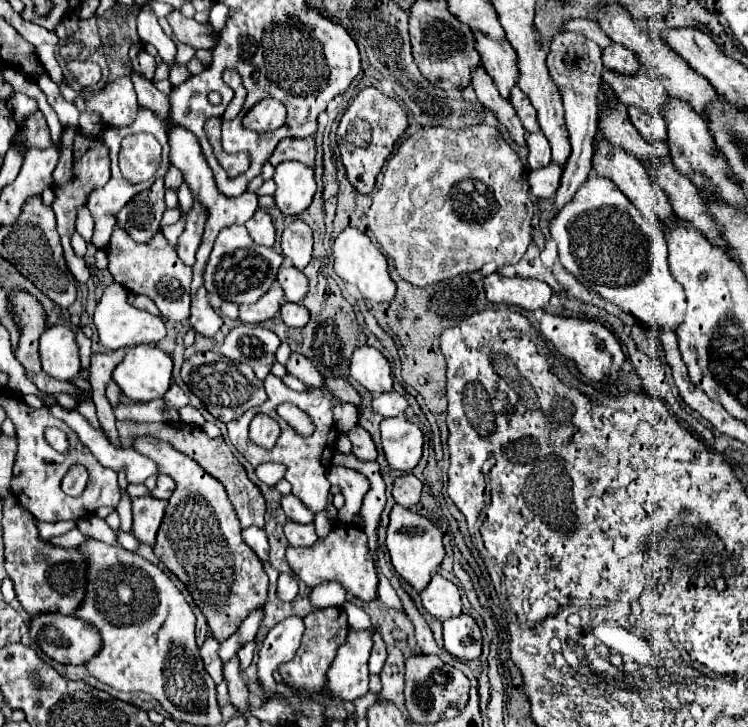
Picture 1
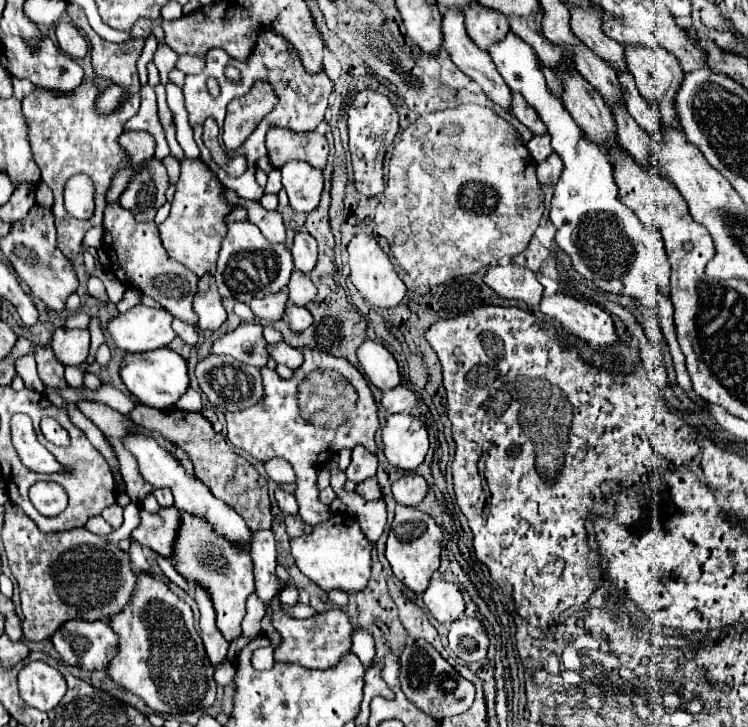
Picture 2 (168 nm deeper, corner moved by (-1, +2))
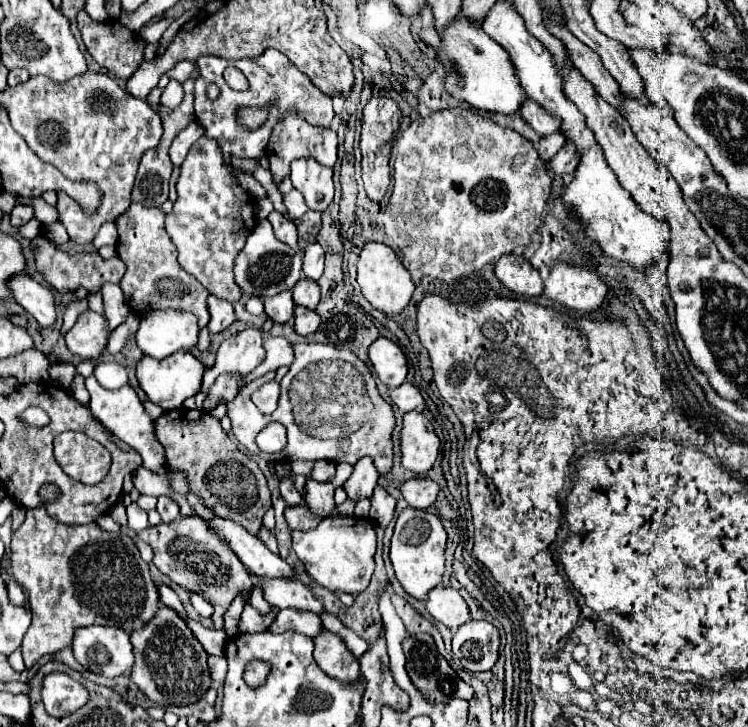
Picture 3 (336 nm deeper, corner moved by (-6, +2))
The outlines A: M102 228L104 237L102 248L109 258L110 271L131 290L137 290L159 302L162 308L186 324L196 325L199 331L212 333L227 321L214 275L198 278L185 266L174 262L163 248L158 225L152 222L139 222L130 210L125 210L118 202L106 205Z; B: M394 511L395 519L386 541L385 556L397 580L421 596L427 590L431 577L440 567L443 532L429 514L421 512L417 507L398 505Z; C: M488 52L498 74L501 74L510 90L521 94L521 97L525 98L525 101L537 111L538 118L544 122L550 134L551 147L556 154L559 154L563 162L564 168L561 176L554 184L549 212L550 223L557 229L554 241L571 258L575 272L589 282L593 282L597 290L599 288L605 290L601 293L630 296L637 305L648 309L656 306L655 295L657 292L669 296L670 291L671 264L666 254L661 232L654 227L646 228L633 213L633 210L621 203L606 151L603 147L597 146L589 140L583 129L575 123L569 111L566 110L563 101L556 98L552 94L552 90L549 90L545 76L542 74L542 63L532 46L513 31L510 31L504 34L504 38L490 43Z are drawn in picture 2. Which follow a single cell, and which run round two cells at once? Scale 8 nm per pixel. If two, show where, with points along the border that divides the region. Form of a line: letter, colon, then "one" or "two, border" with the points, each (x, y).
A: two, border (200, 279), (197, 282), (192, 302), (193, 311), (197, 317), (196, 325)
B: one
C: one

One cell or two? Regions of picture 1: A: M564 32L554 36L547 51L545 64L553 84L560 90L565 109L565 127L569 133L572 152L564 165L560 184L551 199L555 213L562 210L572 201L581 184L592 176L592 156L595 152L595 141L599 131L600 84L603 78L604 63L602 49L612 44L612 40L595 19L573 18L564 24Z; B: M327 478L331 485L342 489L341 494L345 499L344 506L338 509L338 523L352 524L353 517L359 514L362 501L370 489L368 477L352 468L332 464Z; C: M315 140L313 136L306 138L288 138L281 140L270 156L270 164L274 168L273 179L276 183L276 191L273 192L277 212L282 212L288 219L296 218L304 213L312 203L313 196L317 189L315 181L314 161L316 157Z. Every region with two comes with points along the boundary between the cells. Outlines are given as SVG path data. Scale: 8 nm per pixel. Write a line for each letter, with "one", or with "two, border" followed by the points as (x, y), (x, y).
A: two, border (565, 31), (579, 31), (601, 49)
B: one
C: two, border (274, 168), (281, 161), (286, 160), (296, 160), (311, 168)

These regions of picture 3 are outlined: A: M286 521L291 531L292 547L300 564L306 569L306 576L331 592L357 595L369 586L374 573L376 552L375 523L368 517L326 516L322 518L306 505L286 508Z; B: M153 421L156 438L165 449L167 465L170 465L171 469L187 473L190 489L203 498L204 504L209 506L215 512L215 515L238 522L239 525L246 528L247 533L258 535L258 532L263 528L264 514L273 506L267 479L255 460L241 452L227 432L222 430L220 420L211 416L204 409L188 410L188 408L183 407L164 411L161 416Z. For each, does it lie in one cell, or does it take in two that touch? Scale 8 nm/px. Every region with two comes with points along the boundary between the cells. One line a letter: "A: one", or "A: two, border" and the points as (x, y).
A: two, border (322, 518), (313, 529), (305, 531), (295, 529), (291, 531)
B: one

